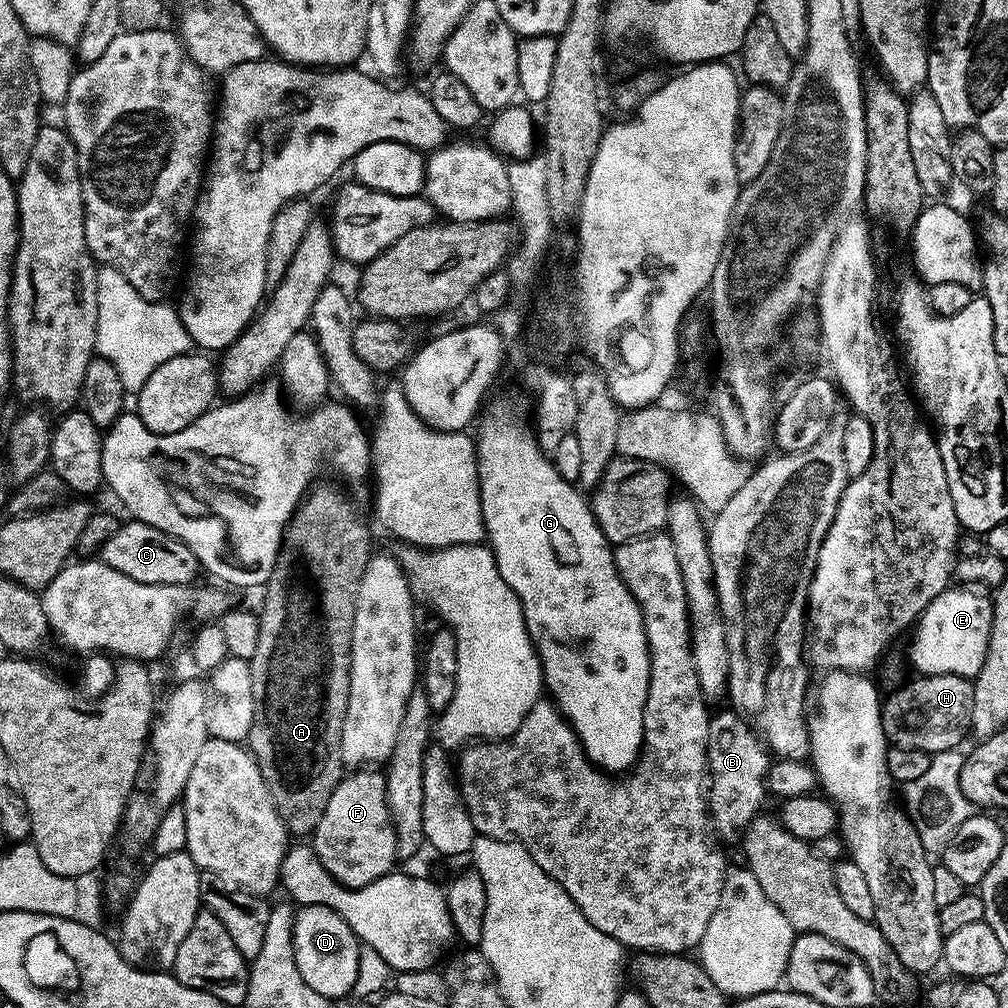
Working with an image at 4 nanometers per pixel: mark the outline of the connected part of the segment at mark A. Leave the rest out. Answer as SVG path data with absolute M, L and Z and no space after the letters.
M317 483L300 501L296 507L296 513L292 515L292 521L284 532L284 542L281 547L274 570L270 574L264 592L264 609L259 609L258 617L258 644L252 665L252 689L254 690L254 722L248 731L246 748L250 751L251 759L256 761L258 770L270 790L272 800L276 804L278 814L284 819L284 827L296 838L304 838L316 831L318 822L322 822L322 814L326 814L326 802L330 802L330 794L339 786L340 781L346 775L346 769L342 762L340 747L342 746L342 722L346 718L346 706L348 705L348 691L350 690L350 666L352 665L352 631L354 630L354 614L356 613L356 599L358 598L358 586L362 582L362 574L366 570L368 561L374 555L372 549L372 536L356 509L356 504L340 488L332 484Z

